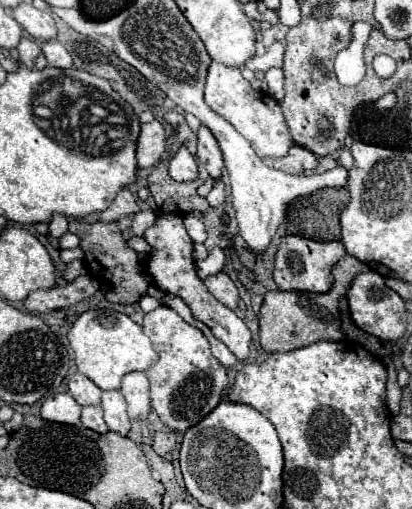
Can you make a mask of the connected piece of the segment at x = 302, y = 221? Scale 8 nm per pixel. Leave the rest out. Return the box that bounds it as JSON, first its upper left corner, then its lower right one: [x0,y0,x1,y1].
[287,188,349,240]

